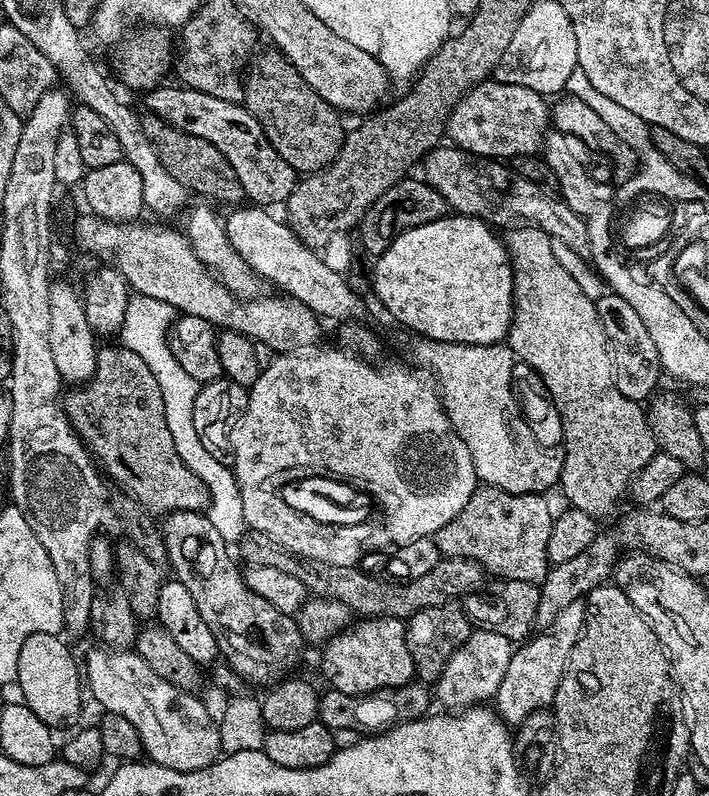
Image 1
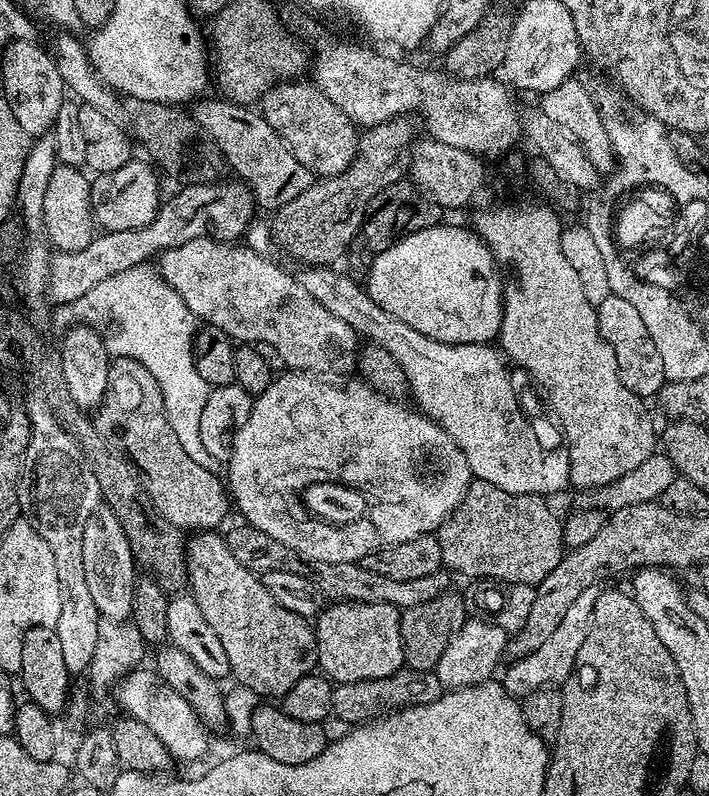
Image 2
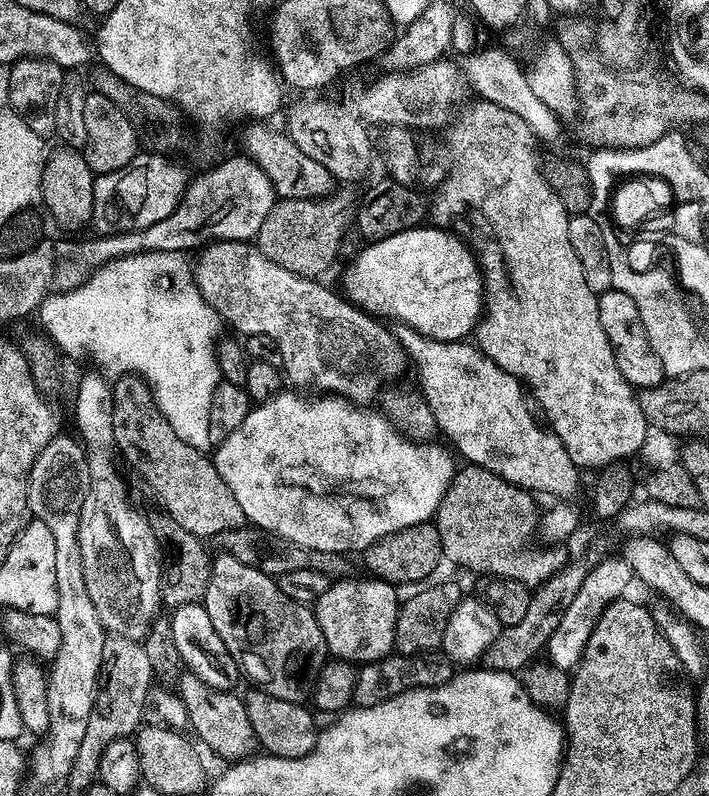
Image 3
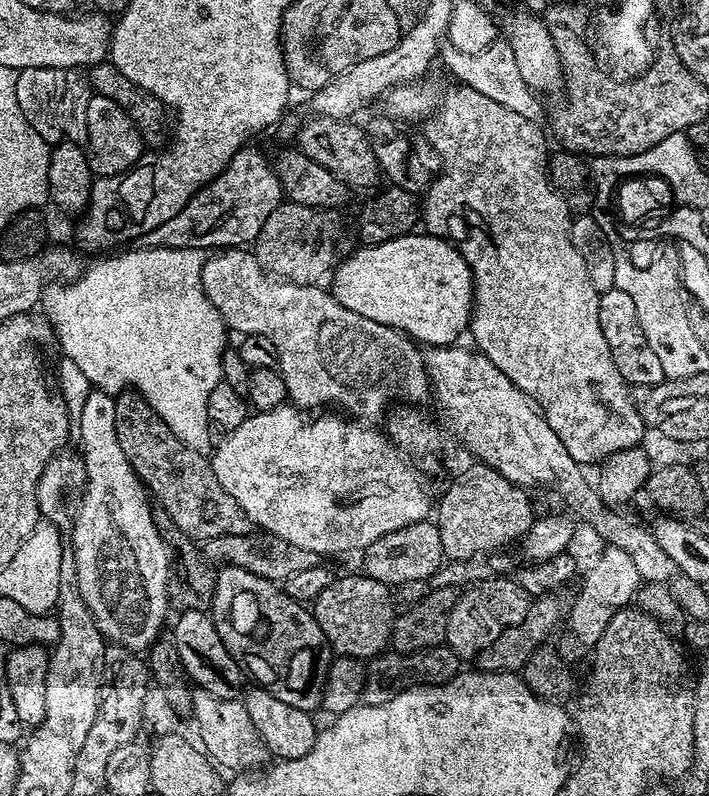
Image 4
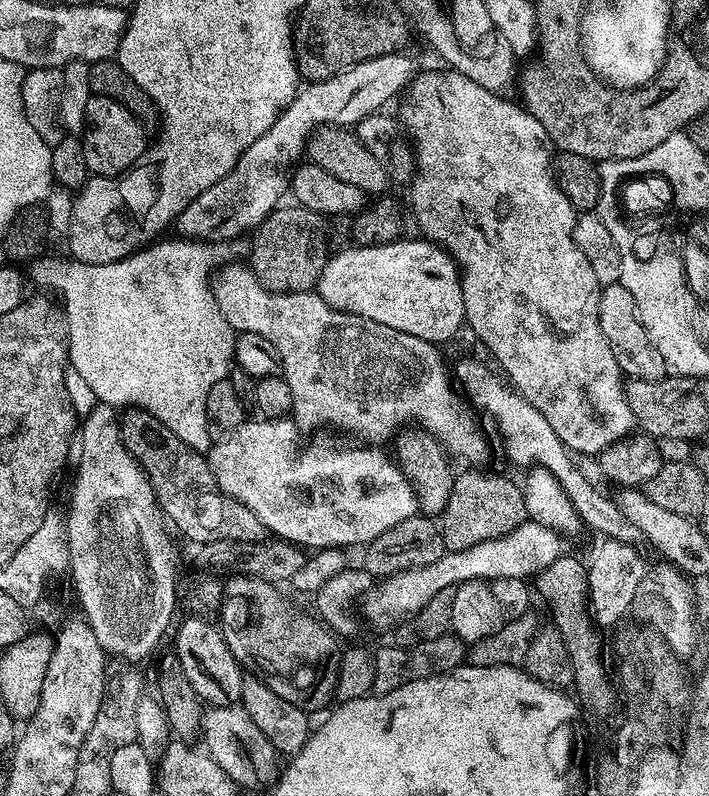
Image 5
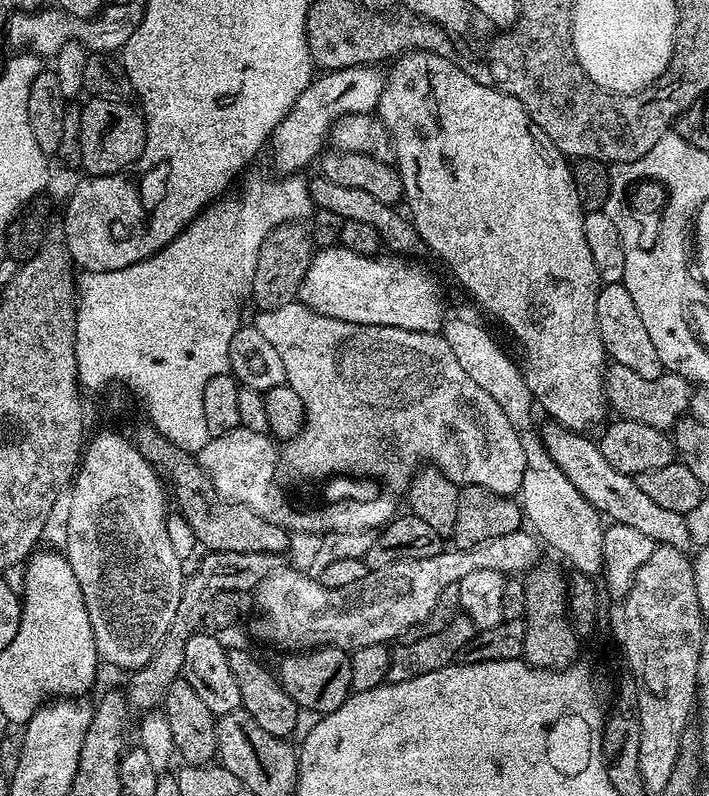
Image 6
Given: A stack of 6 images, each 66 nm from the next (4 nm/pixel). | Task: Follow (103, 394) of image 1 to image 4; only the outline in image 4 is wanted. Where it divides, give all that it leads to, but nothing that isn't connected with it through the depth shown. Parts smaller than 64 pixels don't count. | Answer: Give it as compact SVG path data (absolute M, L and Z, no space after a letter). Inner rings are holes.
M124 390L115 397L115 401L118 446L122 446L122 454L126 454L126 458L132 463L132 469L146 485L155 503L160 503L168 511L175 527L200 542L218 538L222 534L246 534L253 531L252 519L242 510L242 506L238 506L238 502L234 502L234 498L230 498L230 494L226 494L226 490L222 490L222 482L214 478L214 470L205 453L196 452L182 443L174 434L174 430L170 430L170 426L166 426L166 422L158 418L158 414L146 403L143 396Z

